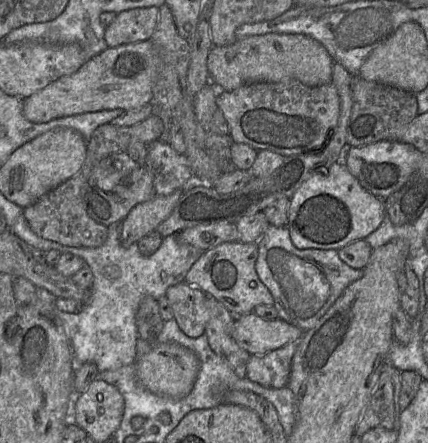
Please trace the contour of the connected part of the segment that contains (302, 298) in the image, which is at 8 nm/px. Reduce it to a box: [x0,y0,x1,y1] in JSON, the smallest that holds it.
[256,225,363,332]

